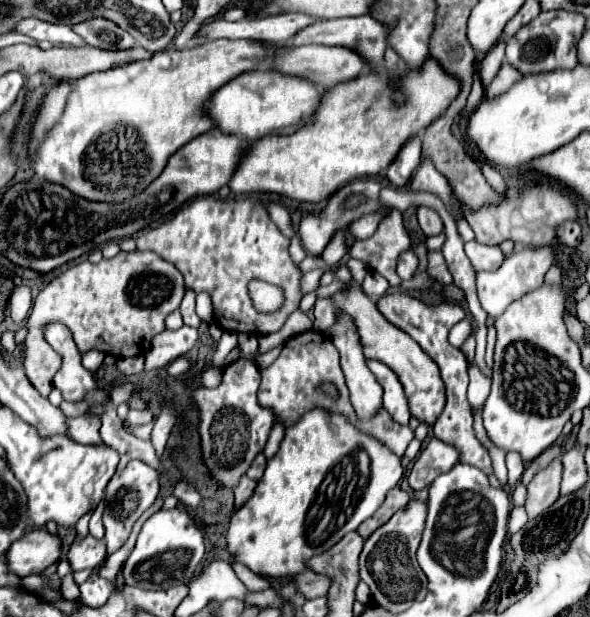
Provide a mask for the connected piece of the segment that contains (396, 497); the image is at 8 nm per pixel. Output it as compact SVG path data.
M395 486L395 488L387 494L387 498L385 498L385 502L379 506L379 510L377 510L369 520L365 520L365 522L361 524L359 534L361 534L363 538L371 536L377 528L381 528L381 526L383 526L397 510L401 510L407 502L409 502L409 492L405 492L405 490L401 490L399 486Z

